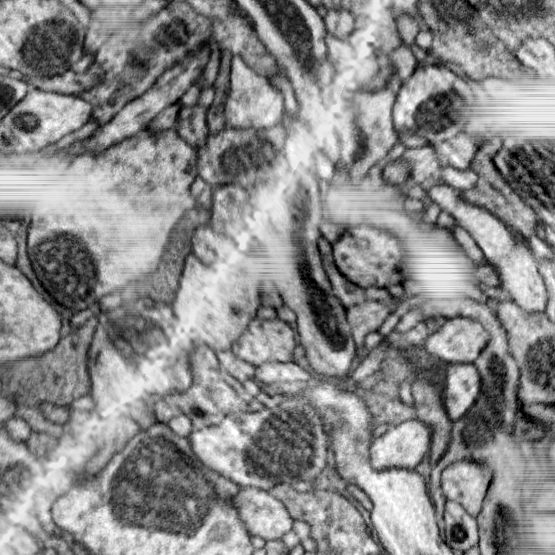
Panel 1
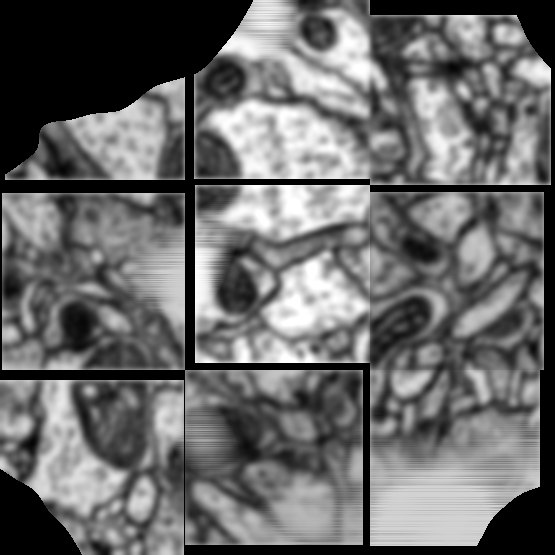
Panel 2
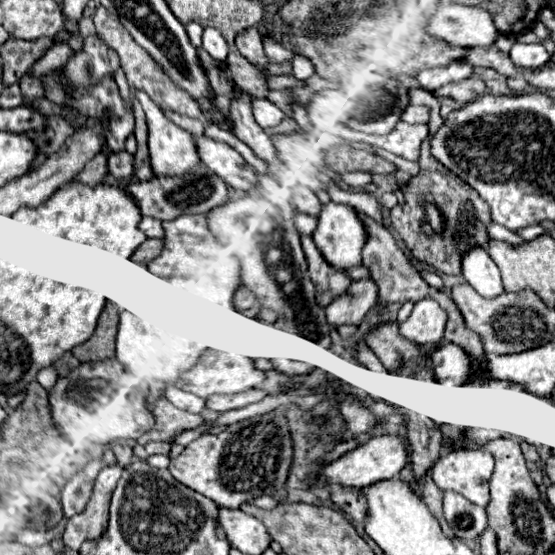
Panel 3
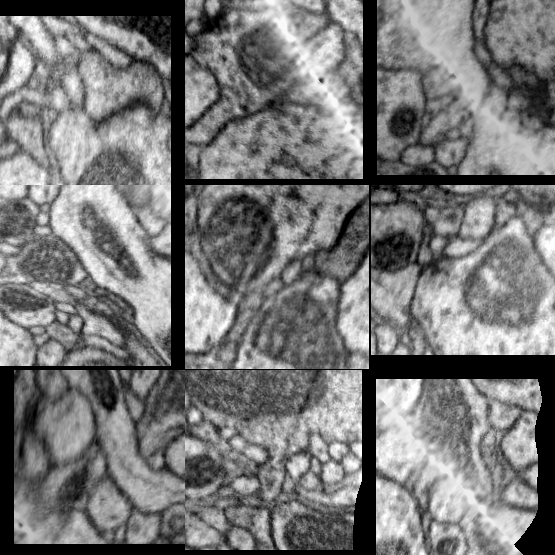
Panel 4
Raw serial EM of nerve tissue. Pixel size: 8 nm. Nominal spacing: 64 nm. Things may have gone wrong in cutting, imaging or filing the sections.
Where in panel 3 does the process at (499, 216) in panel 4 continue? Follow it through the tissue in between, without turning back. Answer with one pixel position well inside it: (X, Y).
(124, 454)

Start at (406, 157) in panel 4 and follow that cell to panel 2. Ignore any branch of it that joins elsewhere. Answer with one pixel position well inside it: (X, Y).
(240, 350)

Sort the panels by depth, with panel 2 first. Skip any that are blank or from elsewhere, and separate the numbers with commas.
2, 3, 1, 4

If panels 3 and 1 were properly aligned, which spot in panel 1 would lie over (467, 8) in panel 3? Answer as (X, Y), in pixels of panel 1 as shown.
(537, 34)

